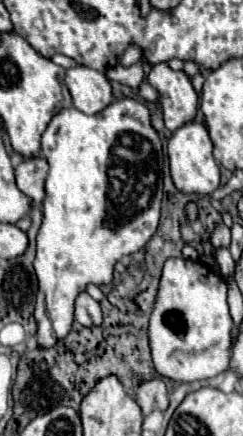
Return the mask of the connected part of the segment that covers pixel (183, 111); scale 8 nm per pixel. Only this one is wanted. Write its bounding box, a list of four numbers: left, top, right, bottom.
[148,62,198,132]

